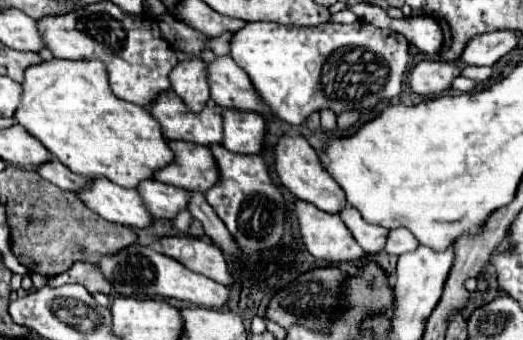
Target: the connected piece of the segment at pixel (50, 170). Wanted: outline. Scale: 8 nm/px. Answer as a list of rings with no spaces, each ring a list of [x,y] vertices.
[[[49,159],[47,163],[41,163],[41,165],[37,167],[37,173],[39,173],[45,181],[49,181],[49,183],[53,183],[53,185],[65,189],[65,191],[77,191],[77,187],[83,187],[83,183],[87,183],[87,181],[83,179],[83,175],[77,175],[77,173],[69,171],[69,169],[67,169],[63,163],[59,163],[57,159],[55,159],[55,161]]]

